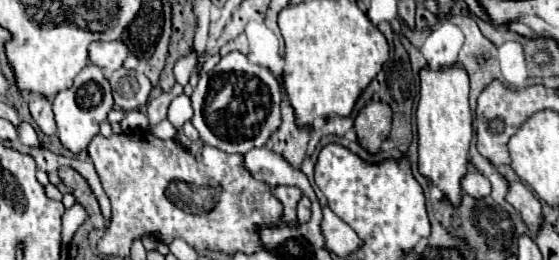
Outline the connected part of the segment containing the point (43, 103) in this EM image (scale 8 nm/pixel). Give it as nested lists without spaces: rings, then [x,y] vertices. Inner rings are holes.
[[[32,95],[28,101],[28,107],[30,107],[30,115],[36,121],[36,125],[40,127],[40,131],[44,135],[54,135],[56,127],[54,127],[54,113],[52,113],[50,101],[42,99],[38,95]]]

